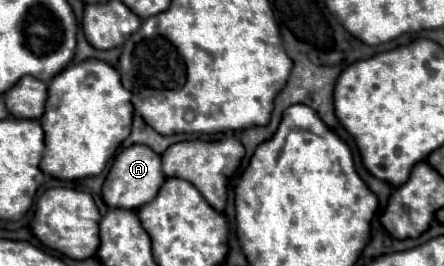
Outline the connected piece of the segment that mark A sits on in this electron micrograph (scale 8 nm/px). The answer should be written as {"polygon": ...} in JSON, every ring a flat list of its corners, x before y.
{"polygon":[[131,145,127,149,123,149,111,169,109,169,109,175,103,183,103,201,115,209,139,209,141,205,145,205,147,201,151,201,155,197,155,193,161,189,165,181,165,175,161,171,161,157,149,149,147,145]]}

